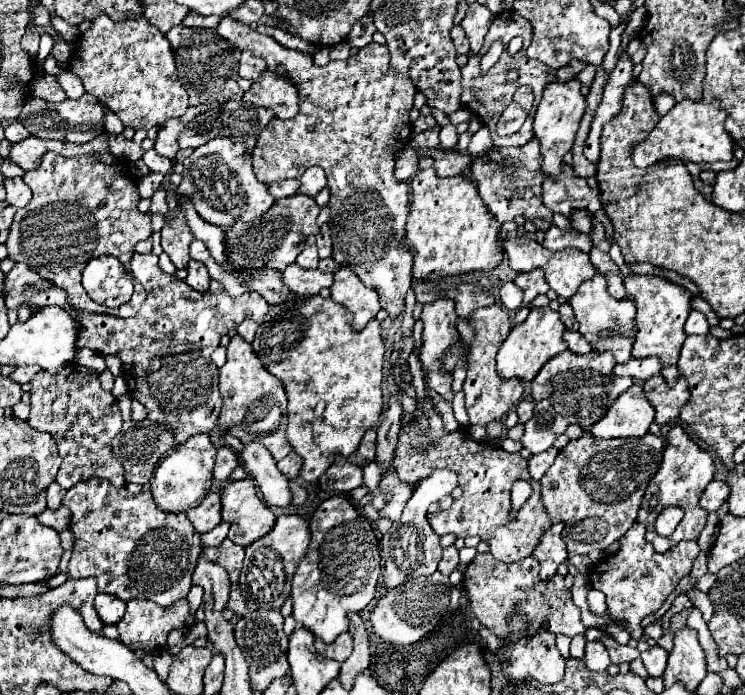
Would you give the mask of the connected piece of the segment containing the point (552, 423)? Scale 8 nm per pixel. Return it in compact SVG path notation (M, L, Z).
M538 401L532 419L524 425L524 435L520 443L530 453L542 453L556 441L556 437L566 431L566 427L568 421L552 409L550 401Z

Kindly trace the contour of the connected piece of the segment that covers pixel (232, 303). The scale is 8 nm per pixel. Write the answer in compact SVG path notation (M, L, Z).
M136 253L130 269L146 291L144 307L130 319L74 311L66 299L66 291L58 285L50 285L48 289L28 285L24 287L24 295L28 303L58 305L68 311L78 321L78 347L118 355L130 395L146 407L150 419L172 427L176 443L184 443L198 433L210 433L222 407L222 397L218 393L218 367L212 363L210 353L218 347L220 337L238 327L244 319L262 323L268 303L254 291L230 297L226 289L214 281L208 291L194 291L176 275L164 273L154 253Z

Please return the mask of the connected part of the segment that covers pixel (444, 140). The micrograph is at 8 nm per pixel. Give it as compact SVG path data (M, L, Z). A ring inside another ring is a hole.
M446 125L440 129L440 149L444 151L452 151L458 143L458 133L454 125Z

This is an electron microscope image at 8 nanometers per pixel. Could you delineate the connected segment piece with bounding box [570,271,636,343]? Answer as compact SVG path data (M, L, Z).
M596 271L594 279L586 281L580 285L580 289L576 291L576 295L572 295L570 305L574 309L574 315L580 323L580 333L590 343L600 341L600 333L608 333L608 335L622 335L622 337L634 337L634 317L636 317L636 305L630 299L624 301L616 301L608 291L606 291L606 281L604 277Z

